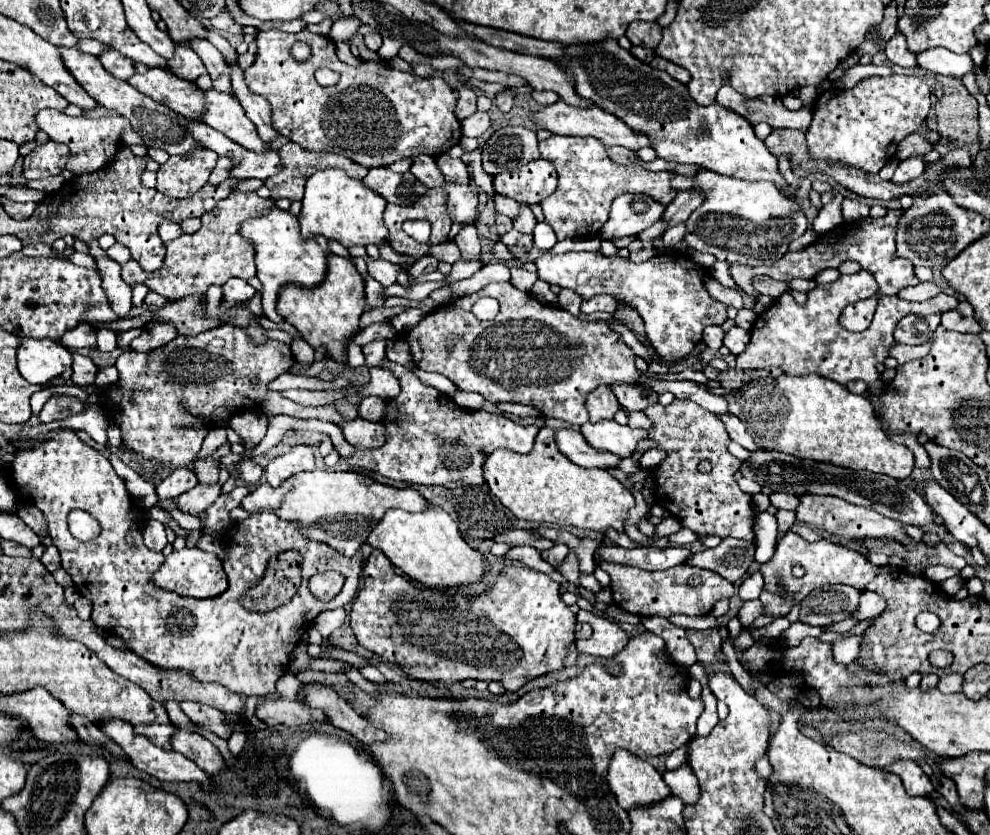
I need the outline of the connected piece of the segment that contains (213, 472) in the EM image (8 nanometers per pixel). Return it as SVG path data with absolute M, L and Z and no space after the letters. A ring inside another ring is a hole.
M228 442L222 444L212 458L196 460L194 474L198 476L198 482L200 482L200 484L214 484L214 482L218 482L218 466L216 466L216 464L218 464L218 460L220 460L224 454L230 454L230 444L228 444Z

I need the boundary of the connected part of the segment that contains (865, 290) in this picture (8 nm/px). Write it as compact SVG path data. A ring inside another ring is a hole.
M860 270L850 276L840 276L836 282L818 284L808 292L806 306L800 306L790 292L780 296L772 306L768 306L752 328L752 344L746 348L746 354L736 358L736 366L740 370L758 370L766 366L778 366L790 376L810 376L818 374L830 378L838 384L846 384L850 380L864 380L868 384L880 380L876 364L888 358L894 342L894 326L908 314L928 316L928 314L944 314L958 306L956 296L938 294L926 302L906 302L898 296L882 296L878 300L878 308L874 320L864 332L848 332L840 326L842 310L858 300L870 298L878 292L878 284L868 270Z

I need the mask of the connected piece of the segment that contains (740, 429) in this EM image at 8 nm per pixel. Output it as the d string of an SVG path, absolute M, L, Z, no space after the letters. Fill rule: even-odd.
M724 414L722 418L722 424L724 424L724 428L726 428L726 432L730 434L730 438L734 440L734 442L738 442L740 446L744 446L746 450L760 450L758 446L754 446L754 440L750 438L750 434L746 432L746 428L744 428L744 424L734 416L734 414Z

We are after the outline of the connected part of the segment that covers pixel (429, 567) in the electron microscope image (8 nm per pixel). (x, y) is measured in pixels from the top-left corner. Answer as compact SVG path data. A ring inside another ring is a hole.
M430 504L420 514L412 514L406 510L388 510L366 542L372 548L382 550L386 558L394 566L398 566L410 580L420 582L430 590L450 590L464 584L474 584L480 582L488 572L484 556L464 542L450 514L434 504Z

